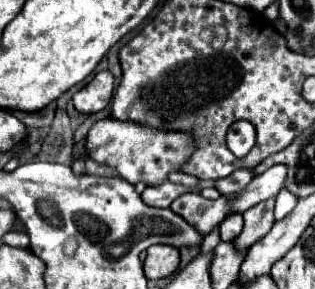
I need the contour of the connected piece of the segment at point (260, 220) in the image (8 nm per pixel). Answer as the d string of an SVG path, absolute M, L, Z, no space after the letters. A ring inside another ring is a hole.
M266 199L264 203L258 203L244 213L244 229L234 239L234 247L238 251L248 249L258 239L262 239L268 233L268 229L272 229L272 225L274 225L274 199Z

